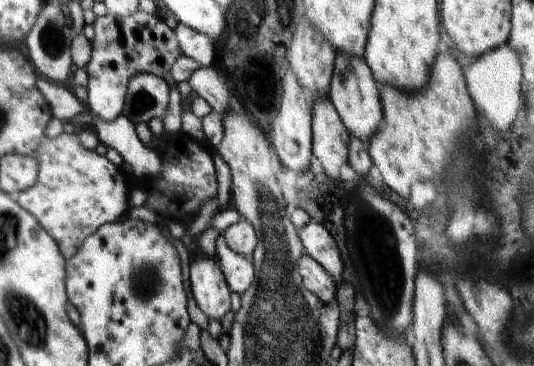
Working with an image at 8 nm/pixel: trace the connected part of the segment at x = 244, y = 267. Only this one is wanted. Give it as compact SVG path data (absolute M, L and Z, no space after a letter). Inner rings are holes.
M222 234L217 237L216 244L211 250L219 254L218 263L224 272L225 282L227 282L230 291L242 295L255 280L252 261L235 254L227 246Z

